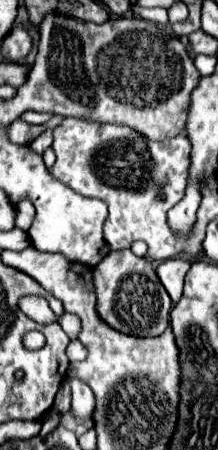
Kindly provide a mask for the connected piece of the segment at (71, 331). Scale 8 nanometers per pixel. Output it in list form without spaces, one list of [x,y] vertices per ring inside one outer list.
[[[64,313],[64,315],[60,317],[60,325],[62,325],[64,333],[66,333],[71,340],[78,338],[81,331],[81,320],[78,316],[72,313]]]

